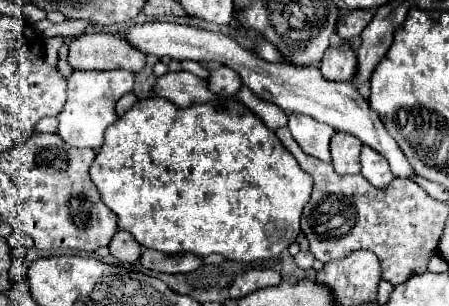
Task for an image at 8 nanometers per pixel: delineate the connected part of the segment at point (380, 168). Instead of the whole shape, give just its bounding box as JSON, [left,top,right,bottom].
[361,146,393,188]

